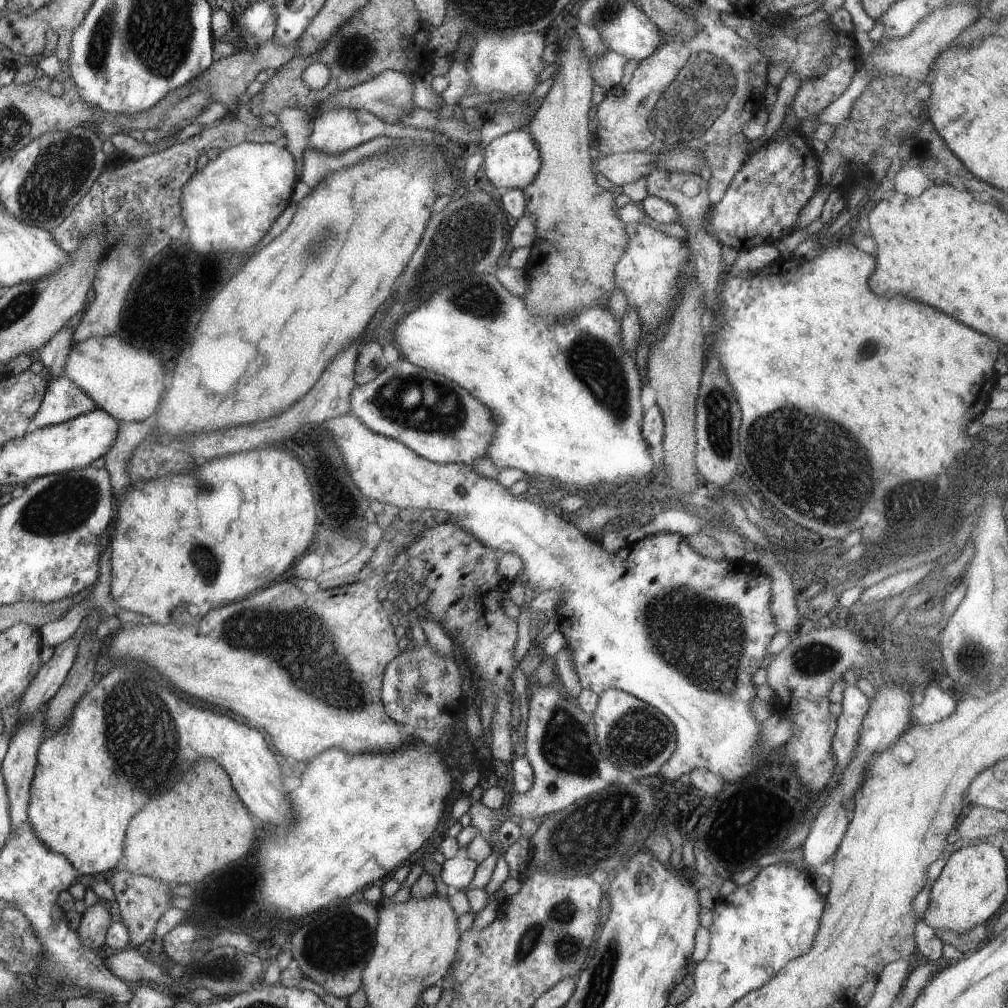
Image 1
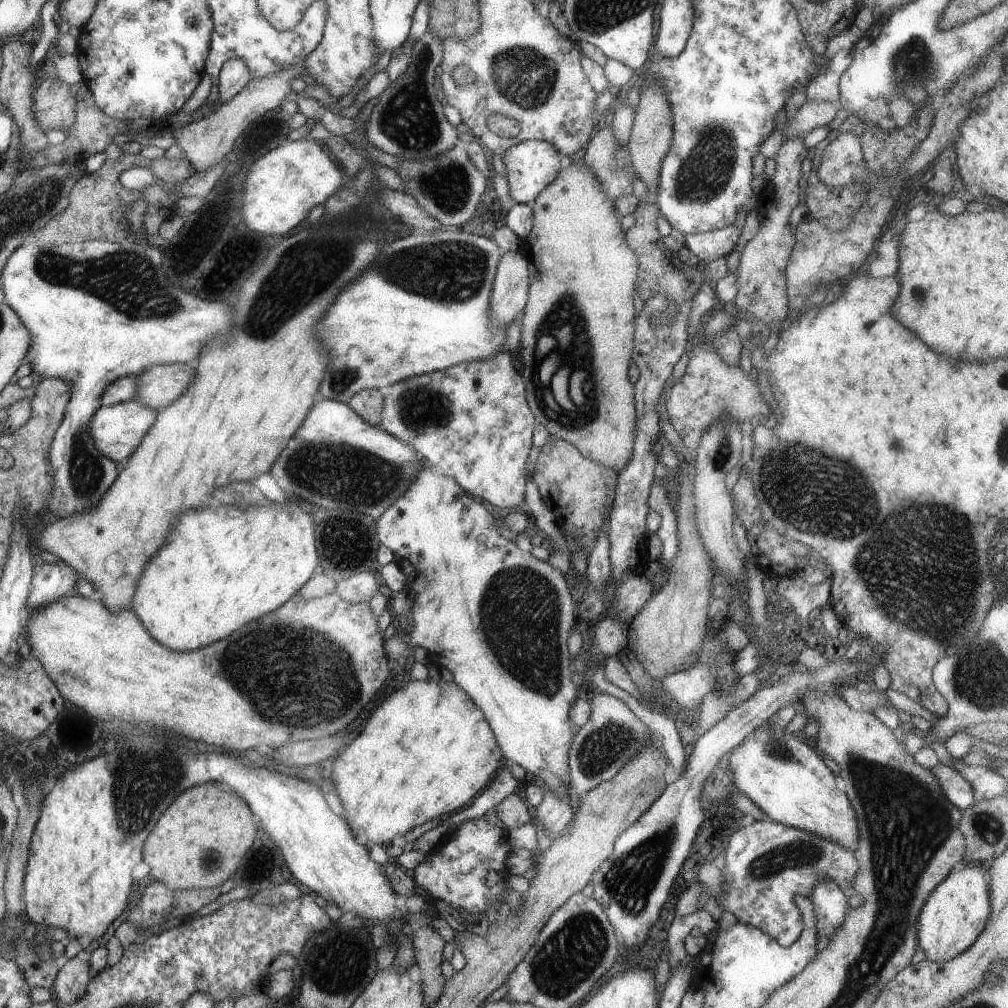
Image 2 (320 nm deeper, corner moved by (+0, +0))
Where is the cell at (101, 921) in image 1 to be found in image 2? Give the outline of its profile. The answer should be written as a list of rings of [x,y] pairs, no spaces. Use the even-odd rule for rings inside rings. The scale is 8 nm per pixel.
[[[73,957],[65,960],[63,967],[59,969],[52,990],[54,1000],[63,1007],[73,1005],[84,996],[88,983],[92,976],[91,966]]]

